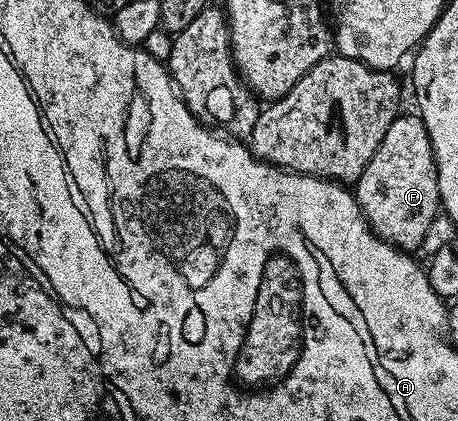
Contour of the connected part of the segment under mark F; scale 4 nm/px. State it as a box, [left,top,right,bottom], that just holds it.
[353,113,440,253]

